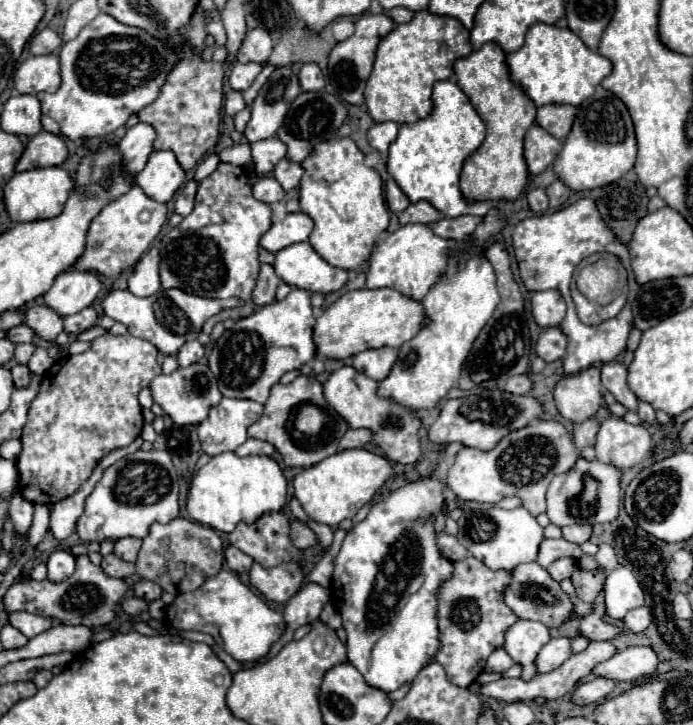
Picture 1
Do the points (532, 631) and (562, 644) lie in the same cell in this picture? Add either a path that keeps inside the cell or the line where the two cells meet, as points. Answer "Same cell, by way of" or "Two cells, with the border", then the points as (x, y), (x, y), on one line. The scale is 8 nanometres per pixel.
Two cells, with the border (537, 672), (535, 662), (538, 660), (539, 652), (545, 644), (549, 643), (553, 634)

